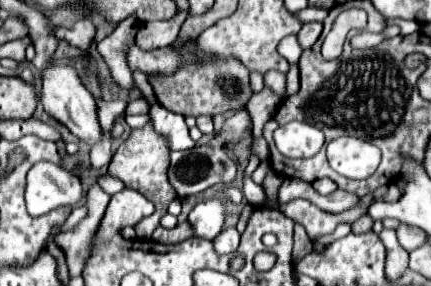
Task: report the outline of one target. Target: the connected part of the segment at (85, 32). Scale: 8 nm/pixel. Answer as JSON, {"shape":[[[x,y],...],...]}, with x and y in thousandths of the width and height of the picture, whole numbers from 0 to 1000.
{"shape":[[[183,70],[160,98],[128,98],[128,126],[142,147],[183,168],[197,196],[206,189],[206,168],[220,147],[220,119],[225,119],[225,91],[216,84],[216,70]]]}

